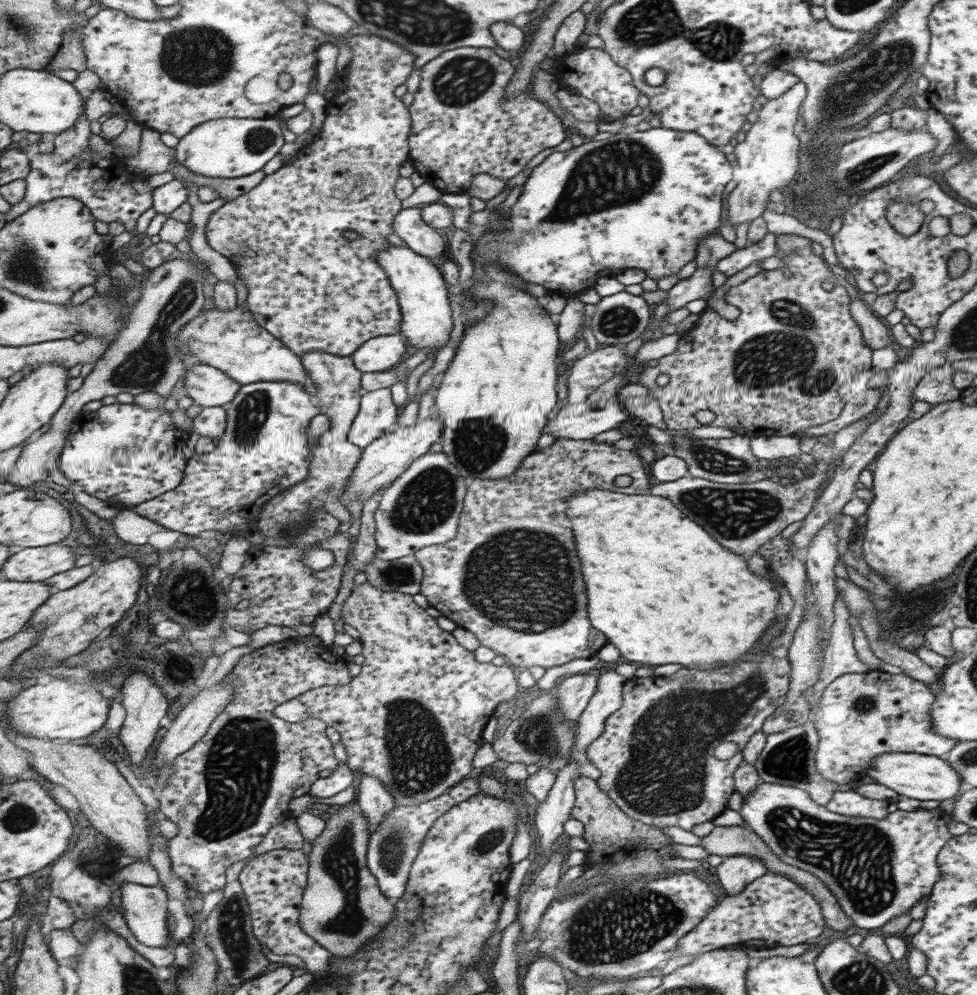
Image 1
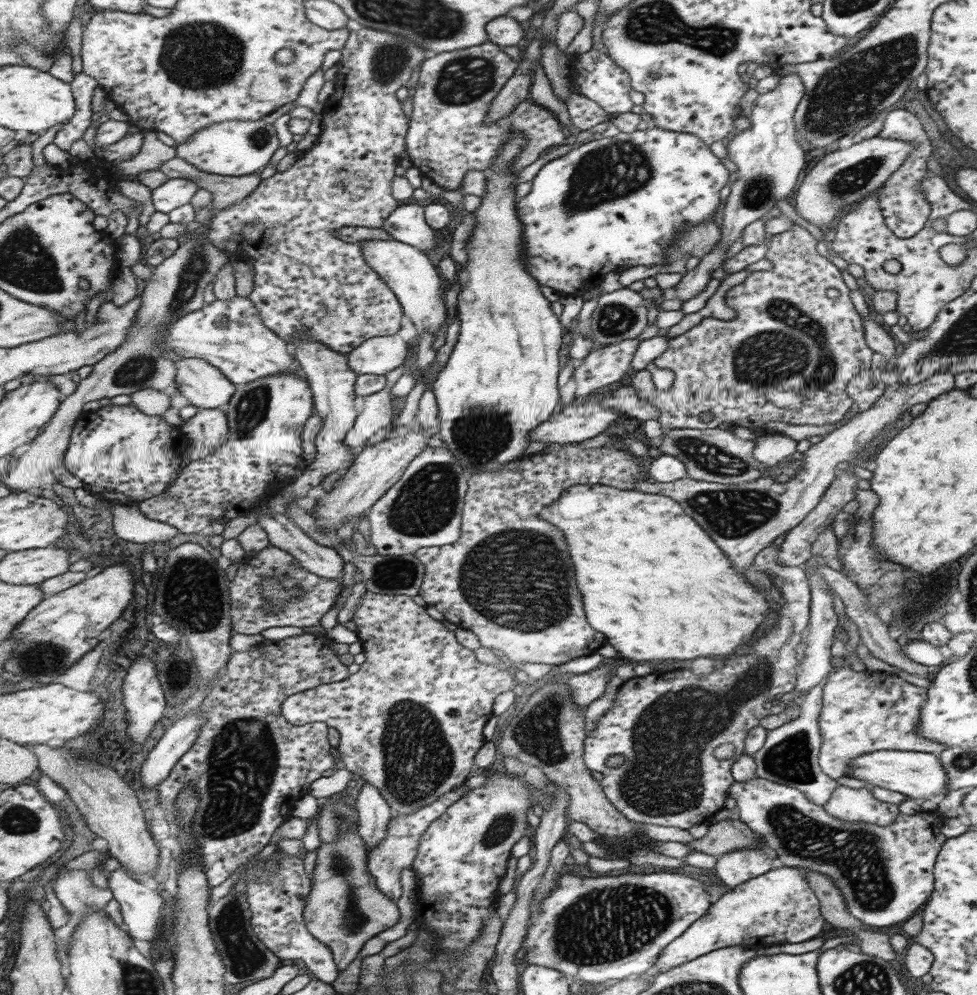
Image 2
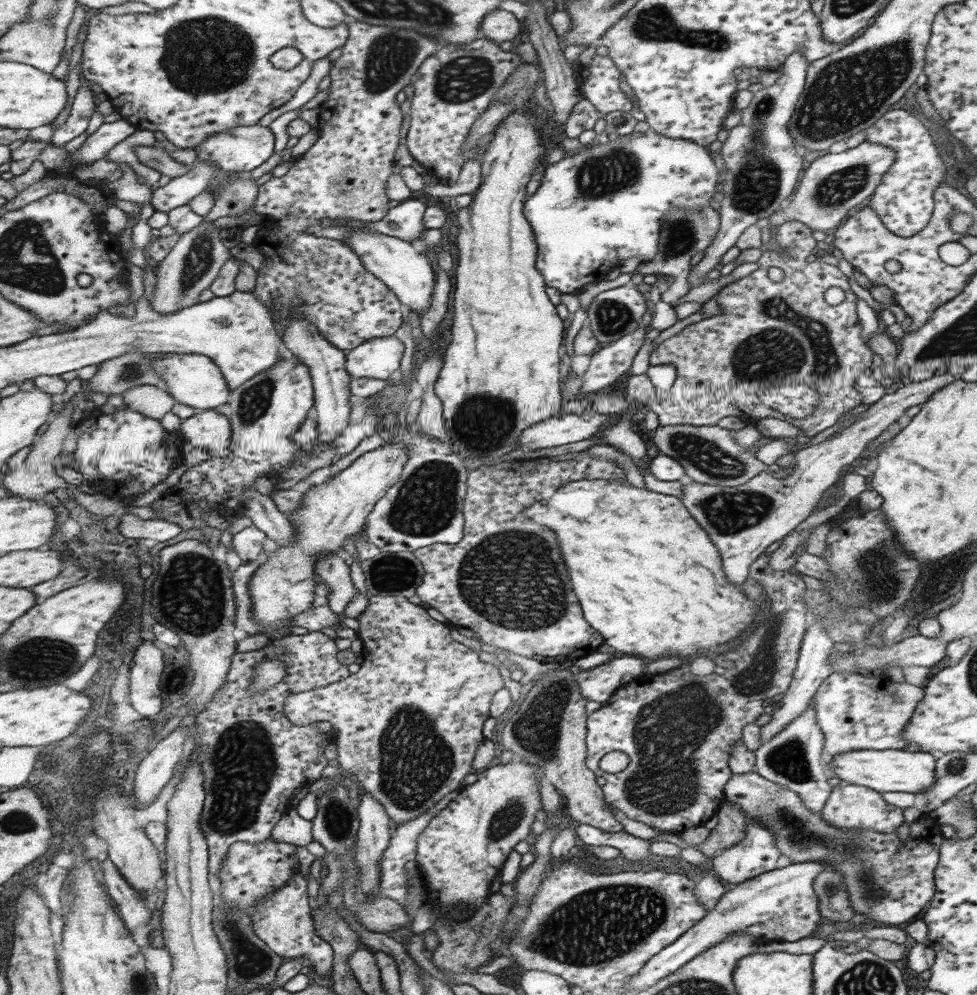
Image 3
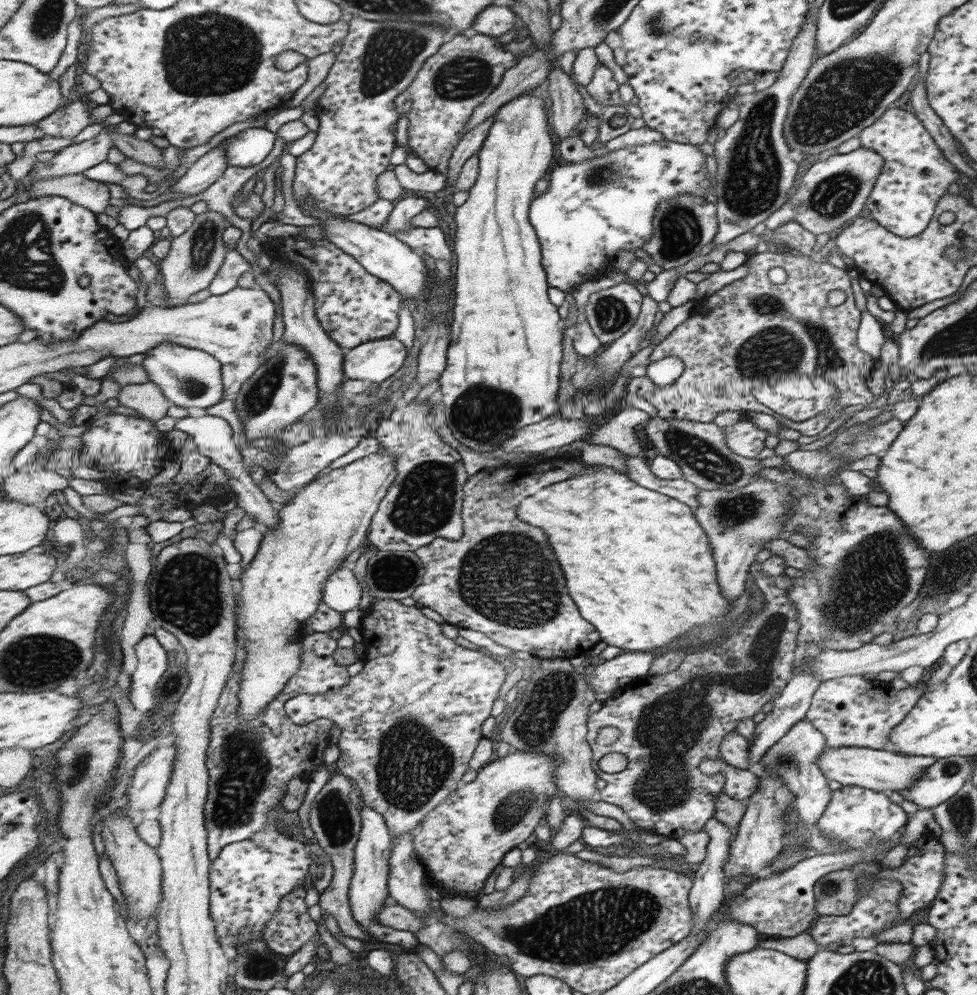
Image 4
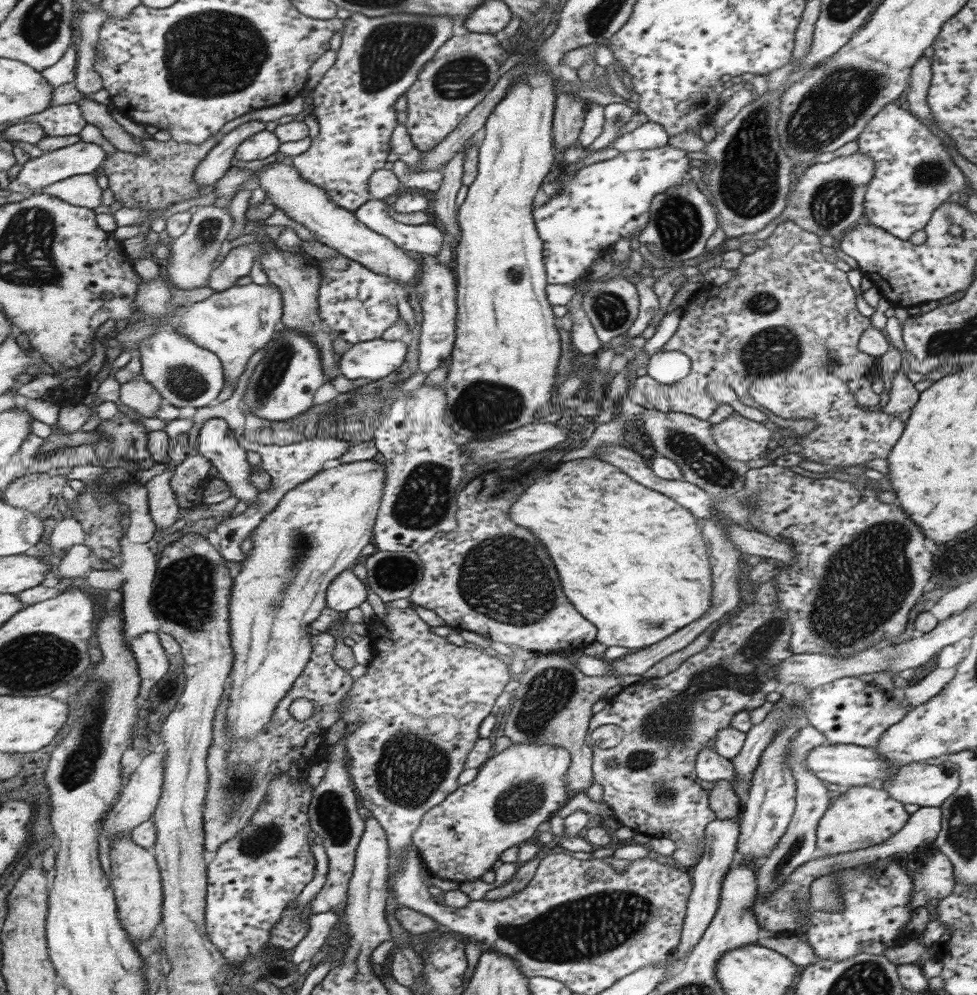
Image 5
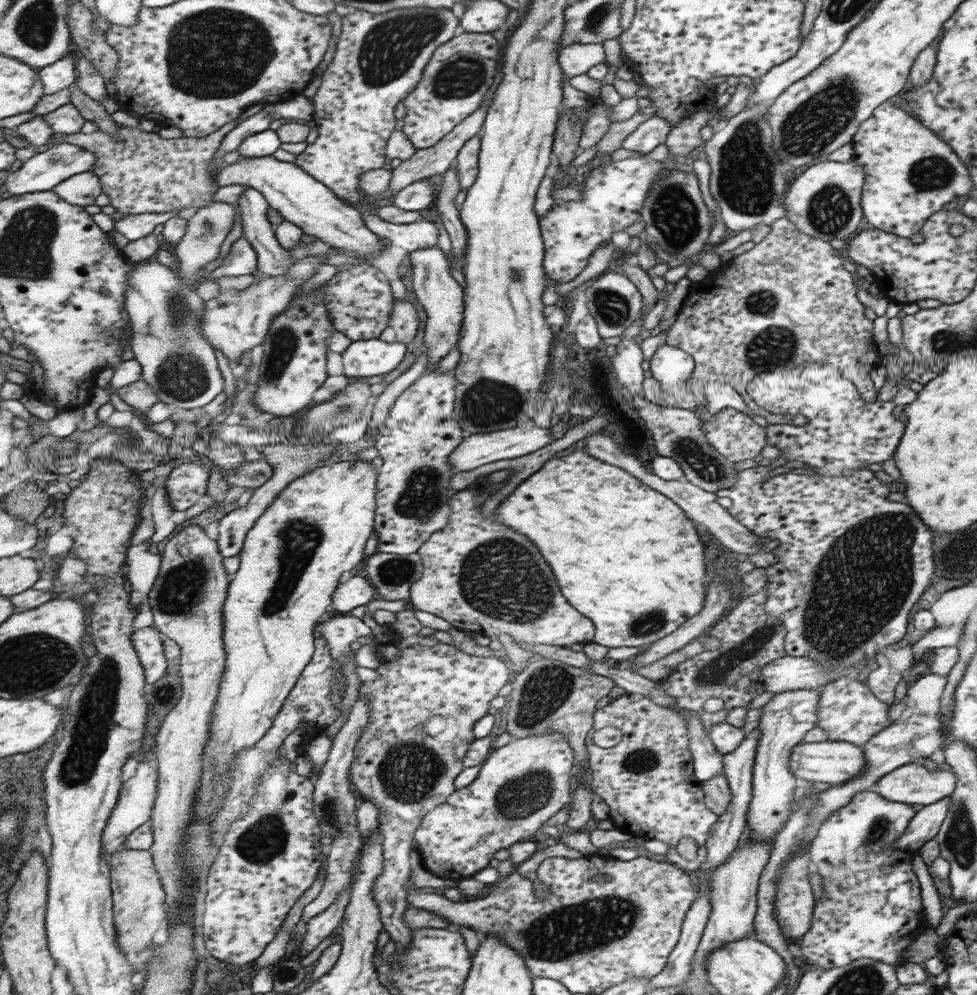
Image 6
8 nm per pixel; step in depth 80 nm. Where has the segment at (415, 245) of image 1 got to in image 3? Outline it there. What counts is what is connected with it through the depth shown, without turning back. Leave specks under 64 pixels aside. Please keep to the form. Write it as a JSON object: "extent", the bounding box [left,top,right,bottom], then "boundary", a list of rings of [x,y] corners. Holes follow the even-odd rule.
{"extent":[365,199,427,243],"boundary":[[[407,199],[395,203],[385,218],[377,222],[365,223],[365,227],[373,228],[378,233],[402,238],[405,242],[417,243],[427,230],[424,225],[424,214],[427,209],[425,202]]]}

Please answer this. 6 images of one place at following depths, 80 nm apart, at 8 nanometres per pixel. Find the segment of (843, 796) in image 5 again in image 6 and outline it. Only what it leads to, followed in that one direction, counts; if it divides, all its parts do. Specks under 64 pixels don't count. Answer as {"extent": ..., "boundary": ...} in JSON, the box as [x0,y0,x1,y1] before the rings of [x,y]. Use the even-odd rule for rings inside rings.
{"extent":[798,792,929,968],"boundary":[[[858,792],[850,802],[832,812],[821,823],[808,848],[809,862],[816,866],[816,872],[821,877],[822,893],[813,907],[809,930],[798,941],[800,965],[804,968],[835,968],[861,958],[893,968],[905,964],[901,960],[903,951],[916,936],[929,928],[922,913],[919,883],[915,870],[911,869],[913,853],[892,847],[914,814],[912,805],[890,802],[875,792]]]}

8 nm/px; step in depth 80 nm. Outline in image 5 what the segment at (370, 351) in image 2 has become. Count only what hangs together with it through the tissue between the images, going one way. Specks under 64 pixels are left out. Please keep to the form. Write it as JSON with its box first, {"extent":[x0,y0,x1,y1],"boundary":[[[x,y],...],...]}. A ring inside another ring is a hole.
{"extent":[339,339,407,380],"boundary":[[[373,339],[347,347],[339,361],[342,375],[350,380],[384,379],[395,372],[407,356],[407,340]]]}

